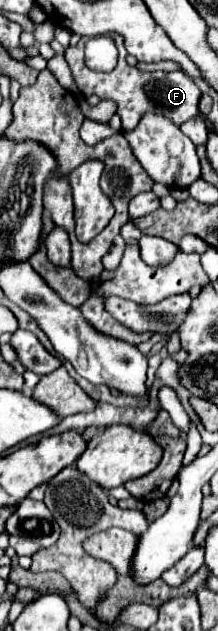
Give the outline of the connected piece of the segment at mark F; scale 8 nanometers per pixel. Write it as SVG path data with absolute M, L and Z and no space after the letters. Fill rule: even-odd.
M109 33L109 35L113 37L113 41L115 41L119 52L117 66L111 73L99 73L99 71L93 71L93 69L89 69L85 65L85 61L83 61L83 47L89 41L85 37L81 37L75 47L67 47L65 49L65 59L67 59L67 63L69 63L71 71L73 71L73 77L77 81L79 91L85 97L89 97L91 93L95 93L101 99L111 99L111 101L117 103L117 107L119 107L117 113L121 115L123 131L131 131L133 127L137 127L137 123L139 123L139 119L141 119L141 115L145 111L153 111L153 113L165 115L165 117L173 119L173 123L177 123L177 125L181 125L183 121L191 119L195 115L201 115L199 109L197 109L201 91L191 81L191 77L187 77L183 71L143 73L137 67L131 67L126 61L127 51L124 47L123 37L119 33Z

